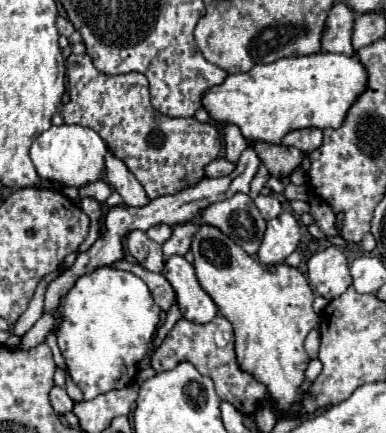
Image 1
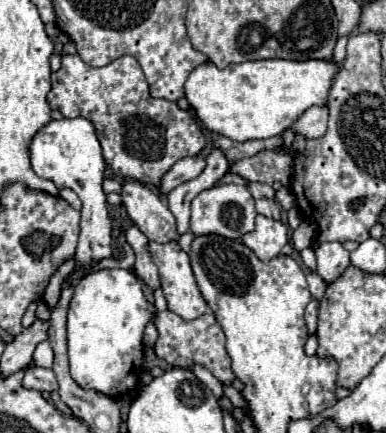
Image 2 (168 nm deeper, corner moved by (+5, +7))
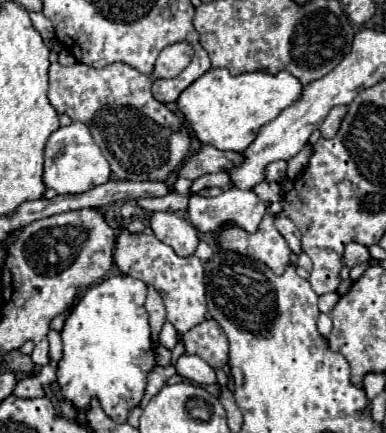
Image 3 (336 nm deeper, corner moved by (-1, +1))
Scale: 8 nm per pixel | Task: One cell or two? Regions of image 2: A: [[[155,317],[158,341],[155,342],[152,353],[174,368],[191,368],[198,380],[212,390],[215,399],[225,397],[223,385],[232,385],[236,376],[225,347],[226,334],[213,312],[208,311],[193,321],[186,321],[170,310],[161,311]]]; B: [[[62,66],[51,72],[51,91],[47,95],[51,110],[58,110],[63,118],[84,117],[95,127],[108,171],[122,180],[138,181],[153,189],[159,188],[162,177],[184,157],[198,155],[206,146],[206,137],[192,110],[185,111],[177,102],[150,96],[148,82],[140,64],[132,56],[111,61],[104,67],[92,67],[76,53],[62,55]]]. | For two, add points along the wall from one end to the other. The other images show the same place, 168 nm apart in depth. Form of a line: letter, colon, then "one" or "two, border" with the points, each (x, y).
A: two, border (191, 368), (195, 364), (201, 364), (223, 384)
B: one

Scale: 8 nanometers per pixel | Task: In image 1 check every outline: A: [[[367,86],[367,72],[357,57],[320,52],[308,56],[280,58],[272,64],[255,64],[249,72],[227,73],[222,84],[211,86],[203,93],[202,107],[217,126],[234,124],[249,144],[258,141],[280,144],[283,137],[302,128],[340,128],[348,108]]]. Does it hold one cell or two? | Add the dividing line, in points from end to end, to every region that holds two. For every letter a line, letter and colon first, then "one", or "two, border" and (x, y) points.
A: one

